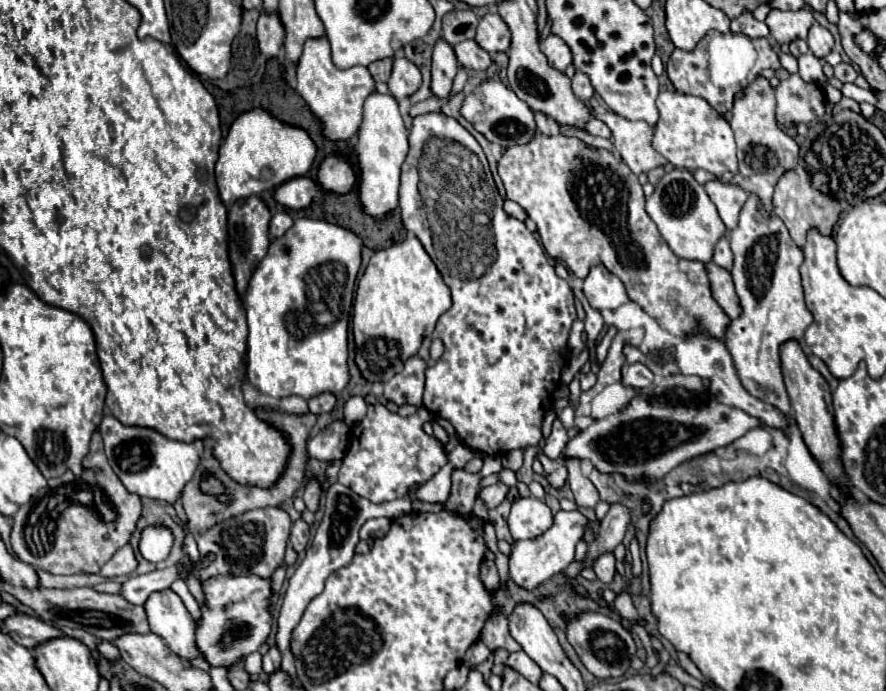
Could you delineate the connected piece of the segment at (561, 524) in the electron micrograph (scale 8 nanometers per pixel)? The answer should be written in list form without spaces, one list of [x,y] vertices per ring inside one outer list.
[[[558,511],[554,515],[554,525],[540,539],[516,541],[510,553],[510,579],[522,589],[534,591],[552,575],[558,575],[560,571],[564,571],[568,563],[574,561],[576,541],[582,539],[584,525],[586,525],[586,517],[580,511]]]

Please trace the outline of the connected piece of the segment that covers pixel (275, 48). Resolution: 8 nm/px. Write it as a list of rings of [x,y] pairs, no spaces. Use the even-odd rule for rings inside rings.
[[[260,15],[258,19],[258,47],[264,57],[280,57],[284,43],[284,29],[278,15]]]

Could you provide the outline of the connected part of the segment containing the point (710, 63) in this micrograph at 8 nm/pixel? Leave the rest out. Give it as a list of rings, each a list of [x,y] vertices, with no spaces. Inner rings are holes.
[[[710,31],[696,45],[694,51],[674,49],[674,53],[670,55],[666,71],[668,71],[668,77],[670,77],[672,85],[680,93],[698,95],[698,97],[706,99],[716,111],[720,111],[724,115],[726,111],[732,109],[736,91],[746,87],[748,83],[752,83],[756,79],[758,71],[762,71],[762,69],[774,69],[774,71],[782,69],[780,59],[772,51],[768,39],[762,37],[762,39],[746,41],[744,35]]]

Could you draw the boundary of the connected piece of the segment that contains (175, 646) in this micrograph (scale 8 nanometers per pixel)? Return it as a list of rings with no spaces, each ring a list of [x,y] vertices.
[[[172,589],[154,591],[144,603],[144,609],[150,631],[160,635],[170,647],[170,651],[174,651],[182,659],[188,659],[192,667],[210,669],[208,663],[204,663],[200,655],[196,655],[196,647],[192,647],[196,623],[186,611],[182,599]]]

